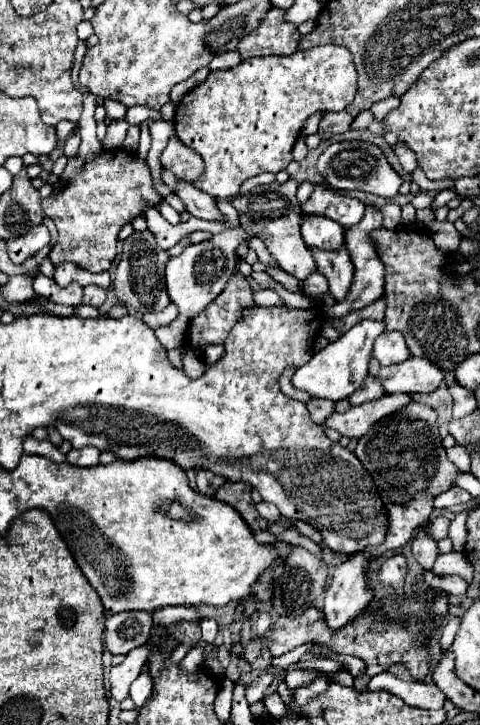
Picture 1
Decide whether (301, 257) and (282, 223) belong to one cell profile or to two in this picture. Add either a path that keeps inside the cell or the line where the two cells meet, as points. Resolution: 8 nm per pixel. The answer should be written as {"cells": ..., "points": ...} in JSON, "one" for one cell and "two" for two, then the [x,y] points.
{"cells":"one","points":[[285,244]]}

